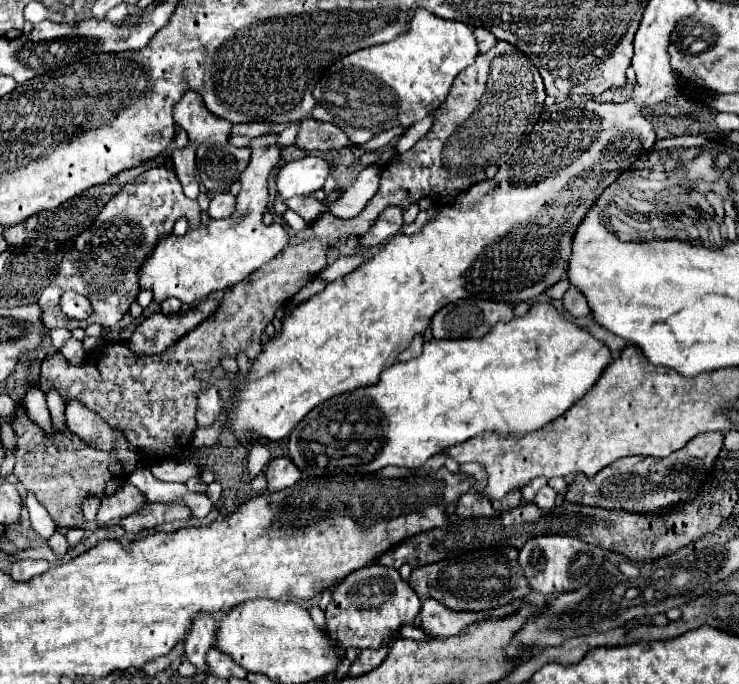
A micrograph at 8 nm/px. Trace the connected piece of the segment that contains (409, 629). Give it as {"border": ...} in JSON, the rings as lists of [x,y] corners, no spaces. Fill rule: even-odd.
{"border":[[[415,623],[415,625],[407,625],[405,629],[401,629],[401,637],[397,639],[415,639],[415,641],[421,641],[421,639],[431,639],[427,637],[427,633],[423,633],[423,629]]]}

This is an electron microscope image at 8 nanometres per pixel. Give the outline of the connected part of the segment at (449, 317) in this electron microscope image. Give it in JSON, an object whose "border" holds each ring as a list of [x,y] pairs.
{"border":[[[461,299],[445,305],[431,321],[435,339],[467,339],[483,337],[495,323],[513,319],[513,309],[507,303]]]}

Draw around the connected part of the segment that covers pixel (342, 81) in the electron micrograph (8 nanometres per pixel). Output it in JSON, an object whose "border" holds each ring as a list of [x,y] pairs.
{"border":[[[417,9],[411,21],[411,29],[405,35],[399,35],[391,43],[375,45],[369,49],[355,51],[341,61],[337,61],[327,75],[315,87],[317,105],[313,109],[313,117],[319,121],[327,121],[345,131],[353,145],[361,145],[375,137],[377,133],[389,131],[393,127],[411,127],[413,123],[427,117],[435,111],[447,97],[453,79],[469,65],[473,65],[479,53],[473,29],[469,29],[461,21],[441,19],[427,9]]]}

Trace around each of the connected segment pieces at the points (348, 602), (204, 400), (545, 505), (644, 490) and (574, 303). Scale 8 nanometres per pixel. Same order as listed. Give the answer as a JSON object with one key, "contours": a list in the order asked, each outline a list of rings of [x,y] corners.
{"contours":[[[[369,565],[365,569],[357,569],[349,573],[349,577],[345,577],[341,583],[337,583],[331,589],[331,595],[331,603],[325,609],[327,629],[333,641],[345,649],[375,649],[383,641],[393,639],[401,625],[413,623],[421,611],[421,599],[393,567]]],[[[209,387],[199,393],[199,411],[197,411],[197,427],[207,427],[221,413],[221,399],[217,389]]],[[[543,487],[543,489],[537,493],[535,503],[537,503],[541,509],[549,511],[549,509],[553,509],[553,505],[555,505],[555,497],[557,497],[557,493],[555,493],[551,487]]],[[[705,433],[697,435],[689,445],[669,455],[667,459],[653,457],[623,457],[605,469],[601,469],[595,477],[587,477],[579,473],[575,481],[569,485],[565,499],[569,503],[603,507],[603,509],[621,509],[629,513],[659,513],[663,509],[673,509],[693,497],[703,485],[703,477],[707,477],[715,465],[723,449],[723,433]]],[[[571,287],[565,297],[563,297],[563,307],[573,315],[573,317],[587,317],[591,313],[587,301],[585,301],[585,295],[577,289],[577,287]]]]}

